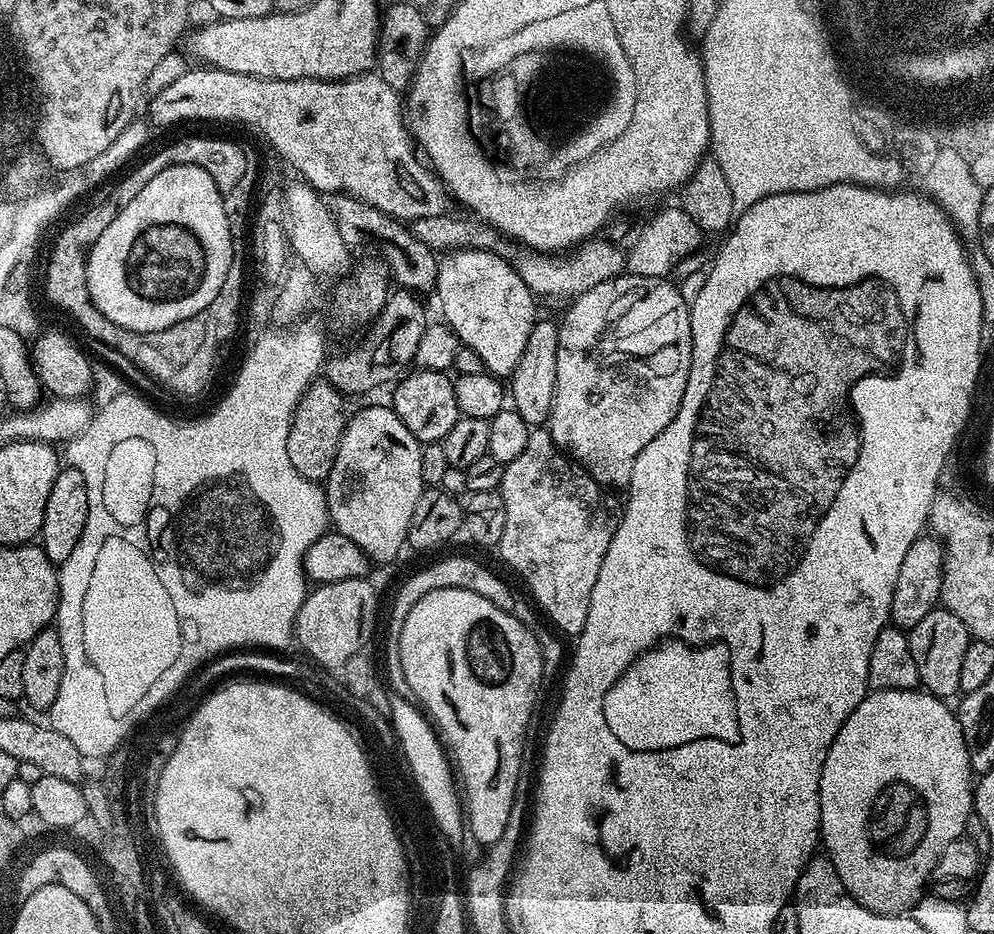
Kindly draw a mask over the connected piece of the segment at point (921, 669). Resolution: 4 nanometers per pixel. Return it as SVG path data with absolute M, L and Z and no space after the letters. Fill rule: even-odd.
M942 606L934 607L918 626L907 629L910 642L910 658L914 658L914 666L918 666L920 688L931 696L941 698L955 697L960 692L960 675L962 658L966 655L966 646L970 643L968 628L950 610Z

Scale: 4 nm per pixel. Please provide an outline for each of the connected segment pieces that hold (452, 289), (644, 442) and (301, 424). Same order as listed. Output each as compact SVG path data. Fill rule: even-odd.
M464 248L449 251L439 257L434 296L440 299L440 312L444 315L441 316L443 323L452 329L463 347L474 350L474 354L482 358L485 372L497 378L511 377L518 366L518 358L522 358L522 350L526 350L530 330L538 319L536 313L538 300L507 261L485 249Z
M621 274L600 282L592 290L582 294L563 309L564 321L558 324L558 378L556 379L556 393L552 403L552 413L548 415L547 429L552 434L552 441L556 443L563 455L571 458L593 480L597 480L605 489L627 489L630 478L634 474L634 462L638 462L638 454L674 422L678 414L678 406L682 402L682 394L686 390L688 371L692 361L692 327L690 326L690 304L684 296L671 284L671 279L662 276L634 276Z
M323 378L309 385L302 394L292 415L290 434L286 438L286 454L290 454L290 466L294 466L294 470L298 470L302 478L317 482L327 481L344 433L346 423L344 403L346 403L344 393L339 392Z

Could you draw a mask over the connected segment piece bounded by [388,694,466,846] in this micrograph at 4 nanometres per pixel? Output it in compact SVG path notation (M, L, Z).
M395 694L389 697L388 708L392 711L390 723L398 741L399 751L404 751L403 763L404 760L408 763L408 768L416 779L416 788L420 791L429 814L432 815L431 823L434 828L444 835L450 845L457 846L466 840L466 813L462 807L462 796L458 791L457 781L454 779L454 768L450 763L449 753L427 715L409 697Z

